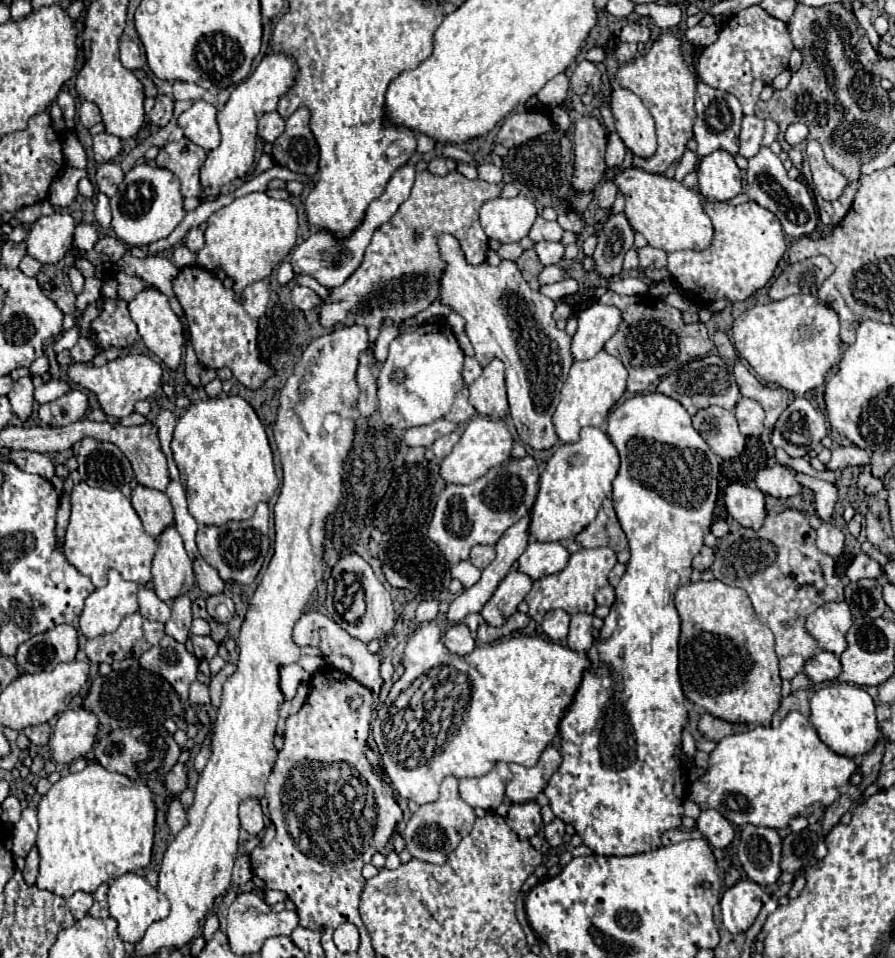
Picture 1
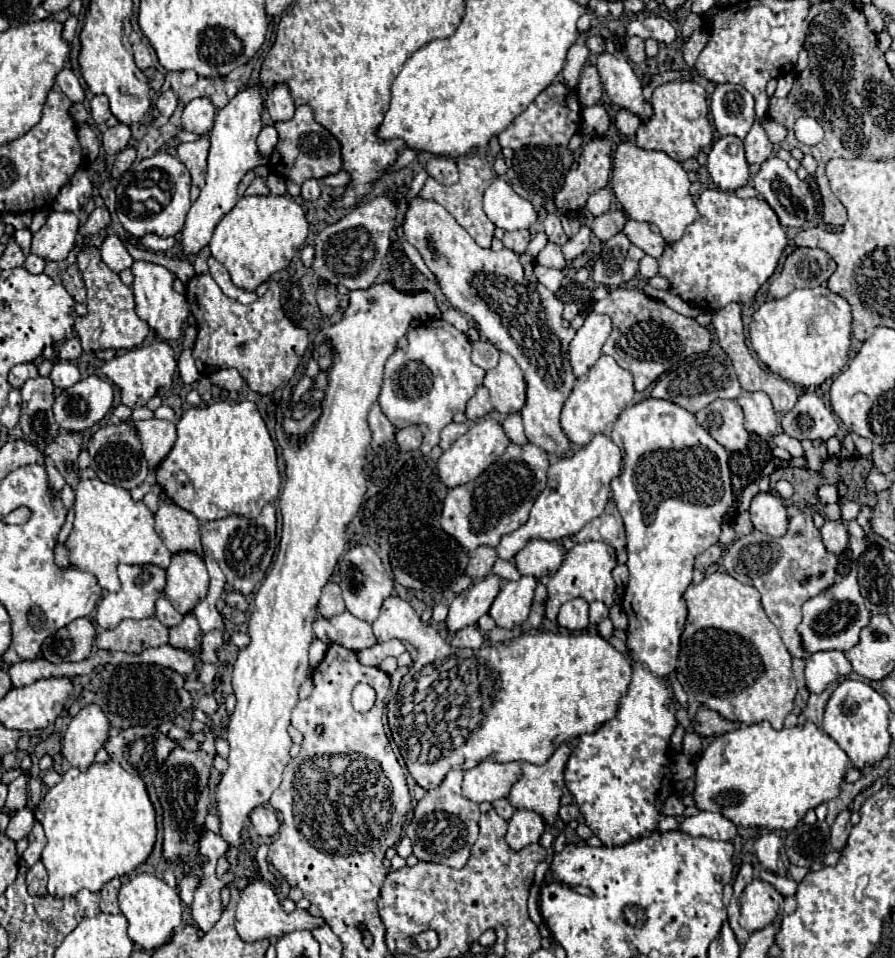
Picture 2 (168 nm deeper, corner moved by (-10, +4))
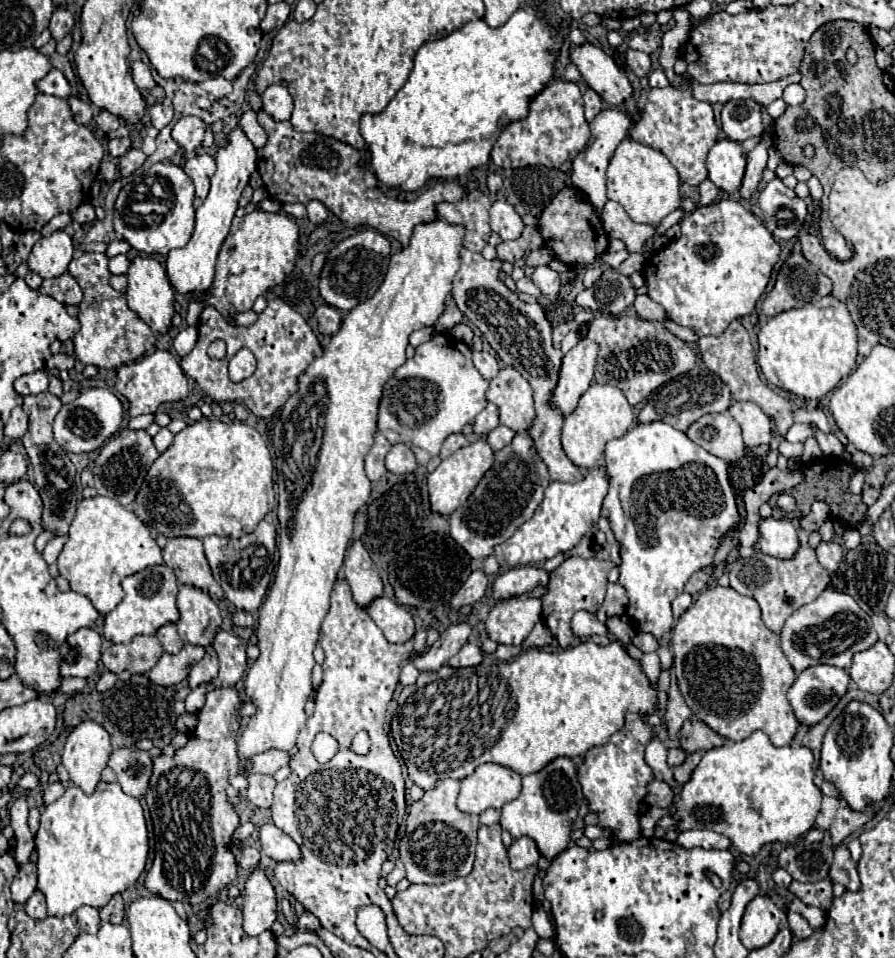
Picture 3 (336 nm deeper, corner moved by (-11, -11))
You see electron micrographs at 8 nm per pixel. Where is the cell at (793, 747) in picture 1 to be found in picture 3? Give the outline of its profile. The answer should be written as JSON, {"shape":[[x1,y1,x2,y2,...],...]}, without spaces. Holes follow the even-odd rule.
{"shape":[[760,730,754,732,752,736,748,736,746,740,726,742,726,744,720,746,720,748,712,748,712,750,708,750,708,752,702,754,702,760,700,760,700,764,692,770,690,780,680,786,680,792,678,792,678,794,674,796,674,800,672,800,672,806,670,806,670,808,672,808,672,818,676,820,676,828,678,828,680,832,684,832,684,830,712,830,712,832,718,832,718,834,726,836,738,852,748,854,748,856,758,854,758,850,760,850,764,844,770,844,770,842,794,844,800,836,804,836,804,834,814,826,816,814,820,812,822,794,820,794,818,786,814,784,814,768,812,768,812,766,814,766,814,756,812,756,812,752,810,752,808,748,804,748,804,746,784,746,784,748,776,748,776,746,772,746,772,742,768,740,768,736,766,736,764,732,760,732]]}

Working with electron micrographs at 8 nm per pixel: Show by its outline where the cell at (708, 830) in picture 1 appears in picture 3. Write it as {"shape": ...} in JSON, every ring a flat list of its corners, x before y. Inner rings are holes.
{"shape":[[688,830,688,832,680,832,678,840,680,846,684,848,716,848,716,850,726,850,730,846,730,840,726,836,720,836,712,830]]}

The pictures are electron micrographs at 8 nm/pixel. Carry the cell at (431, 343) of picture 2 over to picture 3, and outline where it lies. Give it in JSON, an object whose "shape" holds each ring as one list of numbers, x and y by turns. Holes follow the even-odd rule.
{"shape":[[436,334,432,340,420,344,416,354,394,370,392,380,396,382,384,384,378,410,378,432,388,436,390,444,402,442,426,450,414,452,419,465,436,456,442,442,450,434,462,432,462,428,468,422,474,422,474,418,488,404,484,396,488,390,488,380,484,380,474,368,470,348,450,334],[402,416,410,416,410,420,402,420]]}

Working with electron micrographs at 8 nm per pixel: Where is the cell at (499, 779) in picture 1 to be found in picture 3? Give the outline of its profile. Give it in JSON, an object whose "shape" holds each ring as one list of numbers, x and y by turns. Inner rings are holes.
{"shape":[[480,764,470,776,462,778,458,808,480,814,488,808,502,808,520,794,520,774,500,764]]}

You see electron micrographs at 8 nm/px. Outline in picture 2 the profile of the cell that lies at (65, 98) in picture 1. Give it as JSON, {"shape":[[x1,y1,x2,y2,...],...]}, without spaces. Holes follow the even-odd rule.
{"shape":[[69,67,63,69,63,71,57,75,57,87,59,87,73,103,83,103,83,99,85,99,83,87,81,87,79,79,75,77,75,73,73,73]]}

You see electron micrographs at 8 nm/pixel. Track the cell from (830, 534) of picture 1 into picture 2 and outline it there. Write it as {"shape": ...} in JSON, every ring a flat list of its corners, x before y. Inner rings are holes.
{"shape":[[825,521,825,525,821,527,821,535,823,535,823,543,825,547,835,553,841,555,847,549,847,527,843,521]]}

